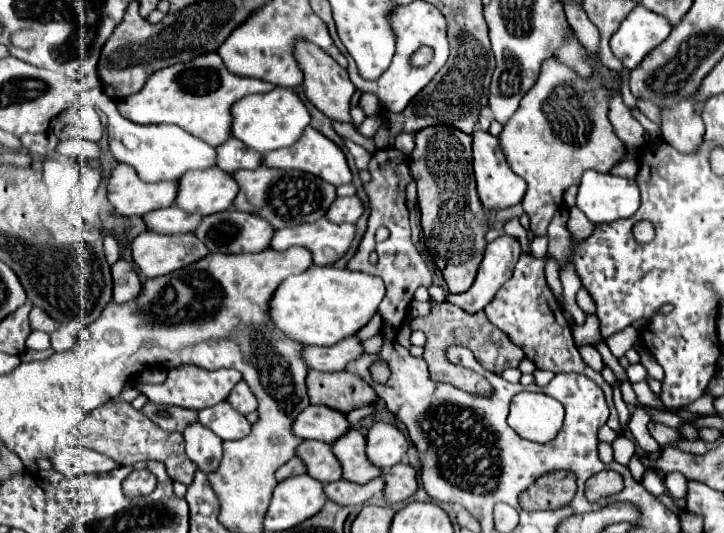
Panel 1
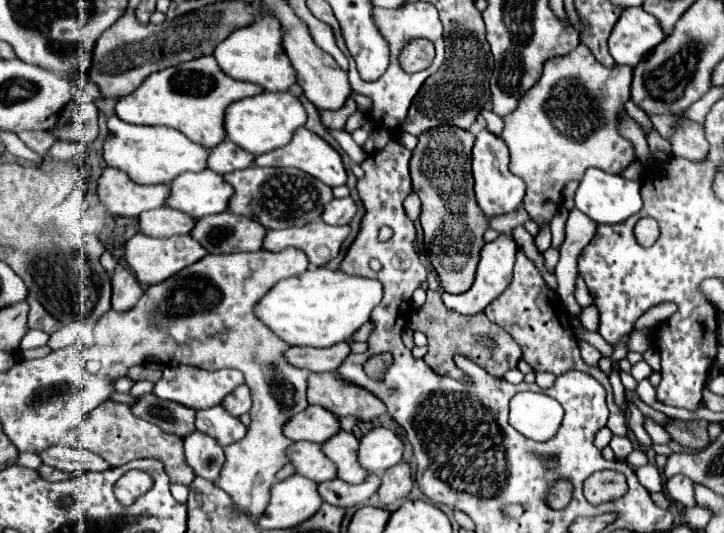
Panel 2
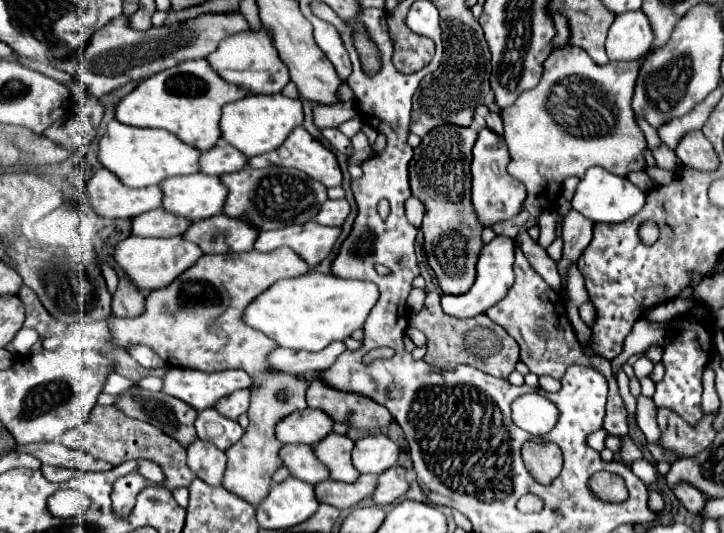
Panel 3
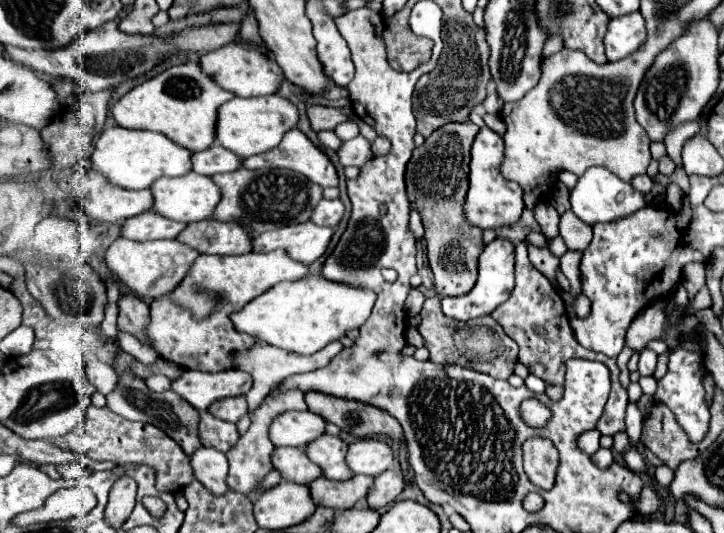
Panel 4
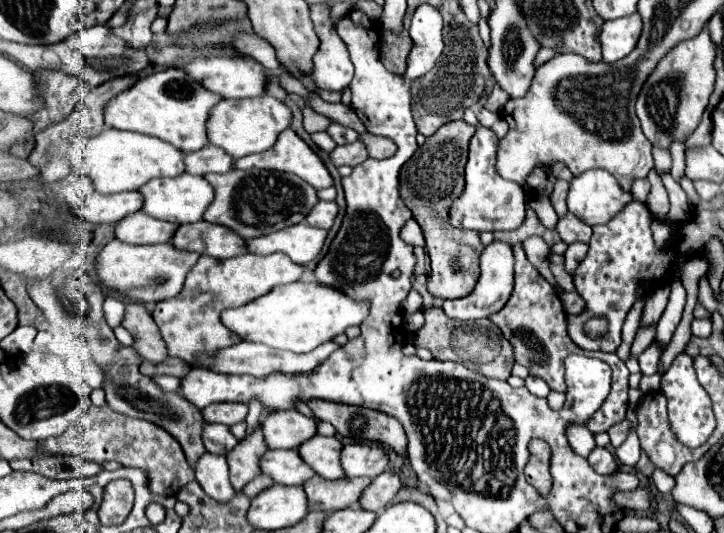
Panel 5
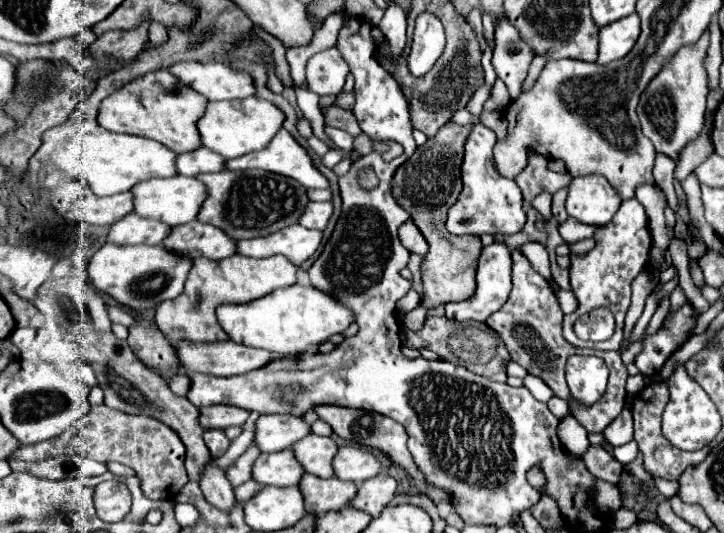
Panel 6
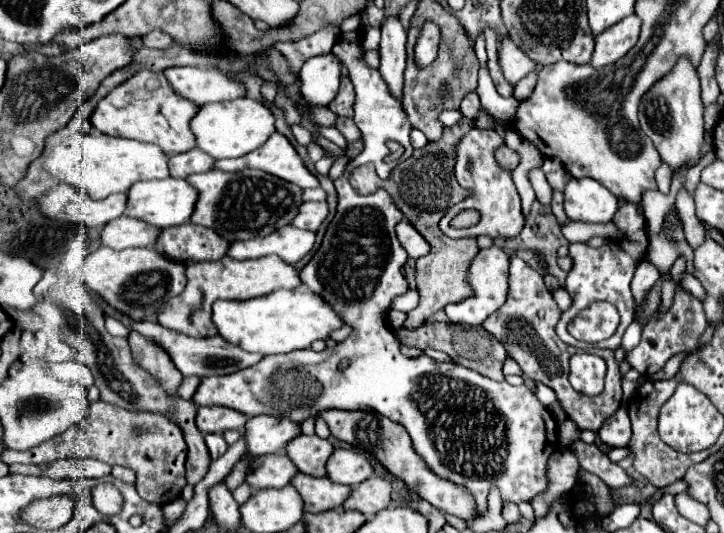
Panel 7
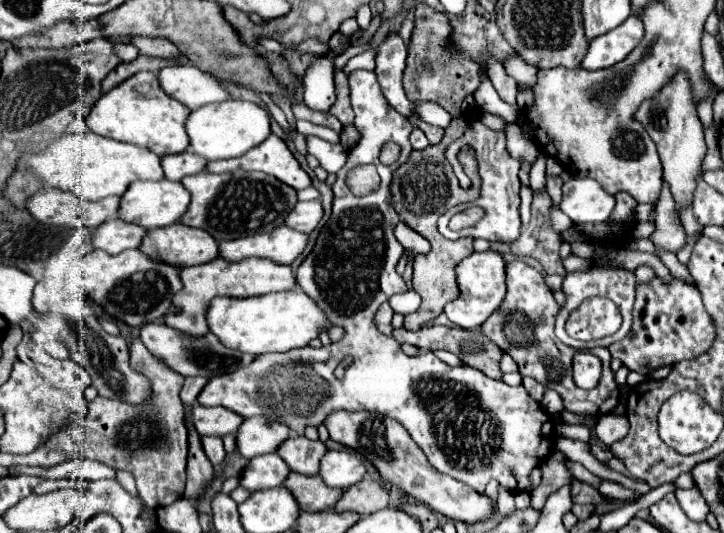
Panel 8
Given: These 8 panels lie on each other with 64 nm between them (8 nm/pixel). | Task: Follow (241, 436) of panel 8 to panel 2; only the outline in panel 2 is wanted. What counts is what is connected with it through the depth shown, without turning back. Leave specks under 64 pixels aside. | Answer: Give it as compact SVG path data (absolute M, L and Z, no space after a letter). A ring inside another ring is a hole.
M308 406L284 426L284 434L294 442L310 440L316 444L324 444L338 432L340 432L338 416L334 416L322 406Z

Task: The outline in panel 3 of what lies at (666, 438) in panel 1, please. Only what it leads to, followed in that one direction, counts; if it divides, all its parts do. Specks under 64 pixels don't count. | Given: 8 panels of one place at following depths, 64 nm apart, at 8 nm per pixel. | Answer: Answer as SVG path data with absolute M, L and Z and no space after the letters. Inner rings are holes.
M642 395L637 398L636 422L638 422L638 428L644 432L648 444L656 444L660 440L660 428L656 422L656 406L652 398Z

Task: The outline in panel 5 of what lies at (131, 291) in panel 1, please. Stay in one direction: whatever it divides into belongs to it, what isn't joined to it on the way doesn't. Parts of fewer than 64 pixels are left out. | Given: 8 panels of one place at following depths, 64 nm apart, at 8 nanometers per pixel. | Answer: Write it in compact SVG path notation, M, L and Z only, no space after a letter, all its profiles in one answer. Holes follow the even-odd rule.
M126 302L124 320L120 326L124 326L134 336L134 350L142 358L152 362L162 362L168 358L164 342L160 340L160 332L144 304Z

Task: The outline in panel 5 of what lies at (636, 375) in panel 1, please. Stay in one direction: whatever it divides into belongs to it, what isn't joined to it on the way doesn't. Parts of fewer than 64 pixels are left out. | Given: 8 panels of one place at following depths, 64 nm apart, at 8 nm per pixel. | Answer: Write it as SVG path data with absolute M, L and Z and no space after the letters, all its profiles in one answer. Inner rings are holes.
M650 344L650 346L638 356L638 362L640 362L640 370L642 370L642 374L656 374L656 368L658 368L660 356L662 356L662 348L658 348L656 344Z

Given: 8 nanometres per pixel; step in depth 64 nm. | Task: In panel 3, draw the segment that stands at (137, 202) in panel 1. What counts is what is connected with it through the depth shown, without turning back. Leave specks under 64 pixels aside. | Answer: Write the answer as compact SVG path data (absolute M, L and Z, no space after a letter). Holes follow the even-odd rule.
M106 168L98 170L88 182L92 208L106 218L136 218L148 210L162 206L160 186L130 188Z

